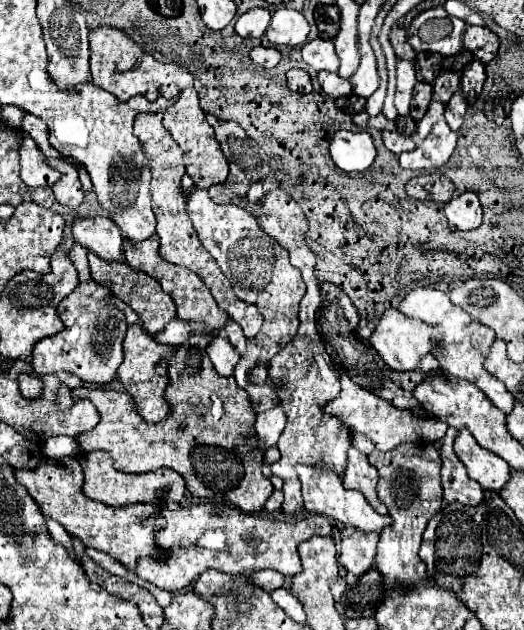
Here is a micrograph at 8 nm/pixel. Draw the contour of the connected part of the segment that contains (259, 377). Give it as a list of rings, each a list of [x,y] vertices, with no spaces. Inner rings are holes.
[[[259,363],[259,365],[255,365],[255,367],[251,369],[251,381],[253,381],[253,385],[261,385],[261,383],[271,381],[265,363]]]

